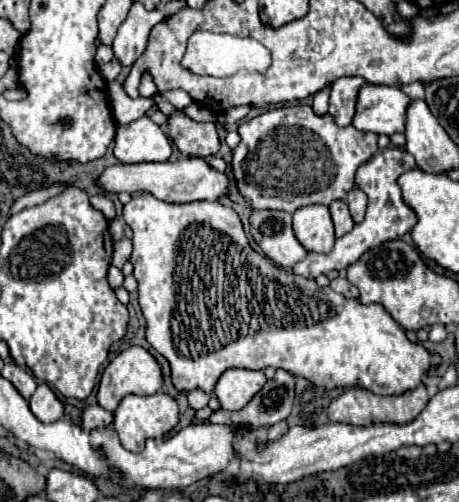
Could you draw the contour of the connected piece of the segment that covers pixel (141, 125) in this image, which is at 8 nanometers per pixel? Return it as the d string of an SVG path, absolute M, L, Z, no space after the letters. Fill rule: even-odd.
M144 115L118 129L114 155L120 163L168 161L172 155L172 143L164 131Z

